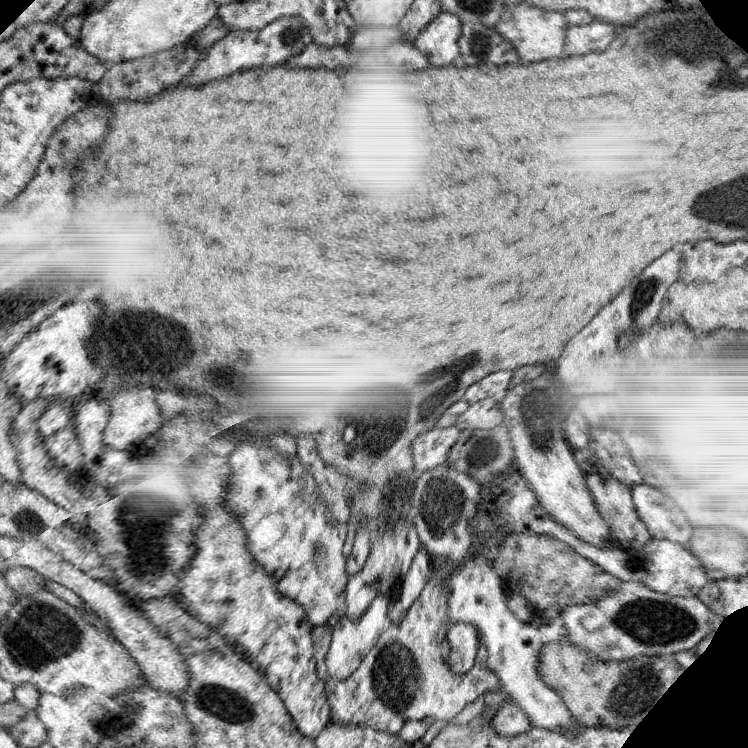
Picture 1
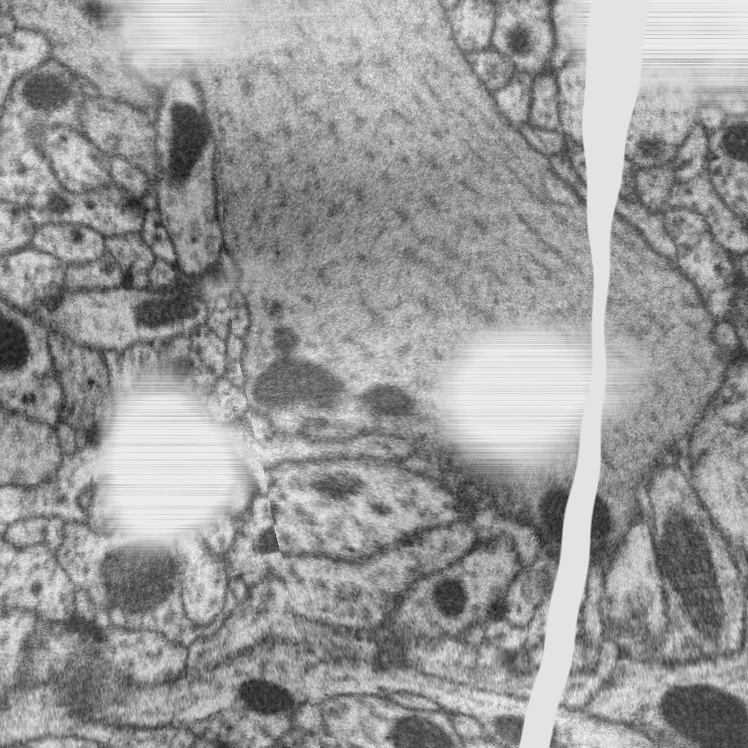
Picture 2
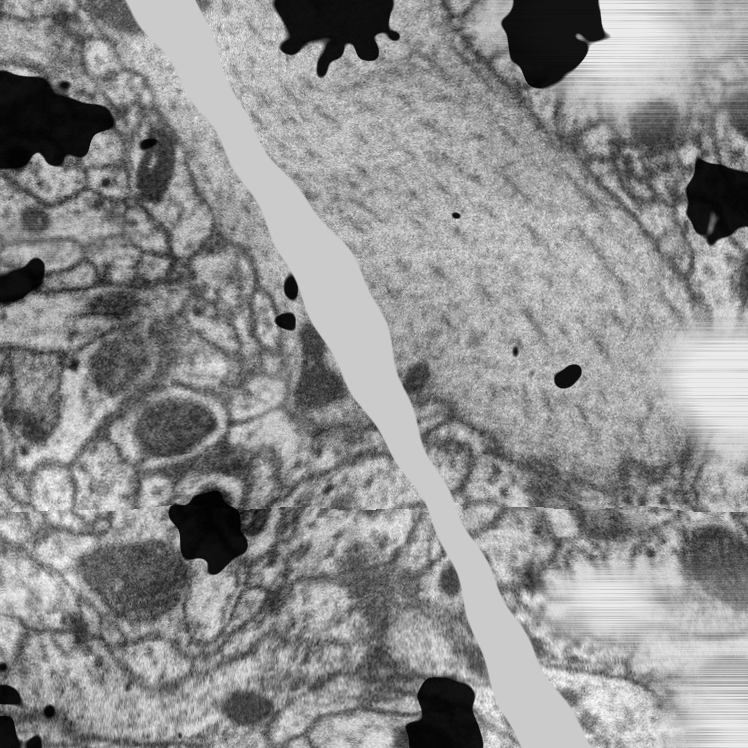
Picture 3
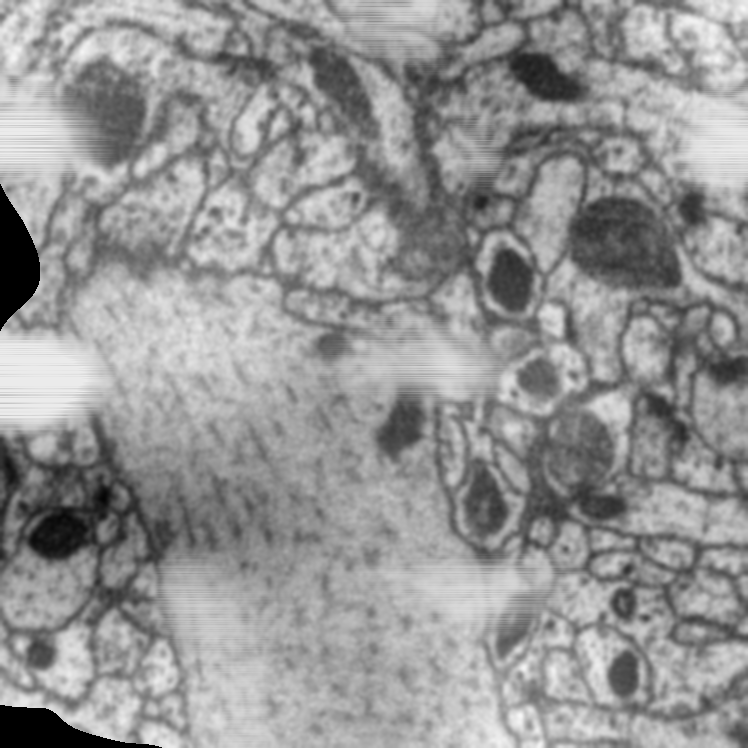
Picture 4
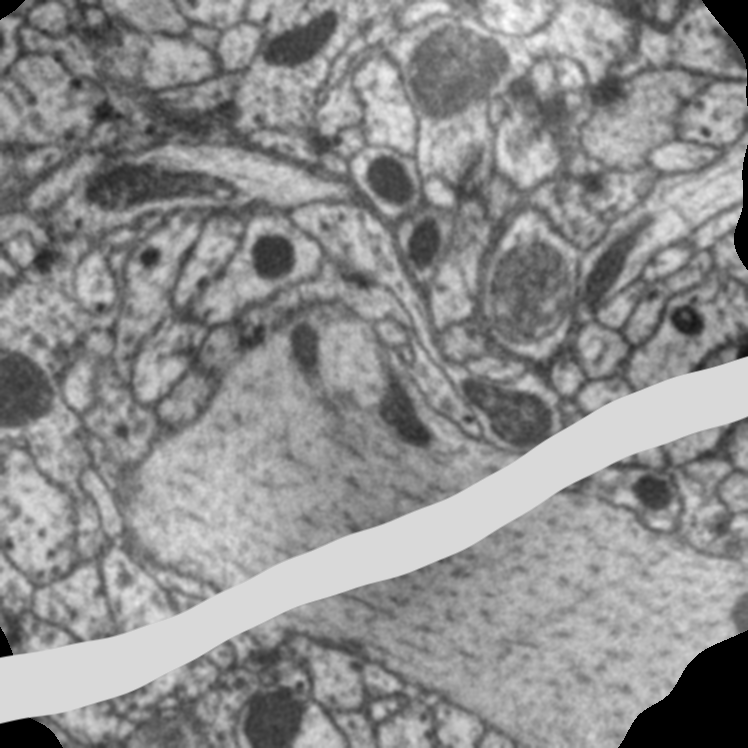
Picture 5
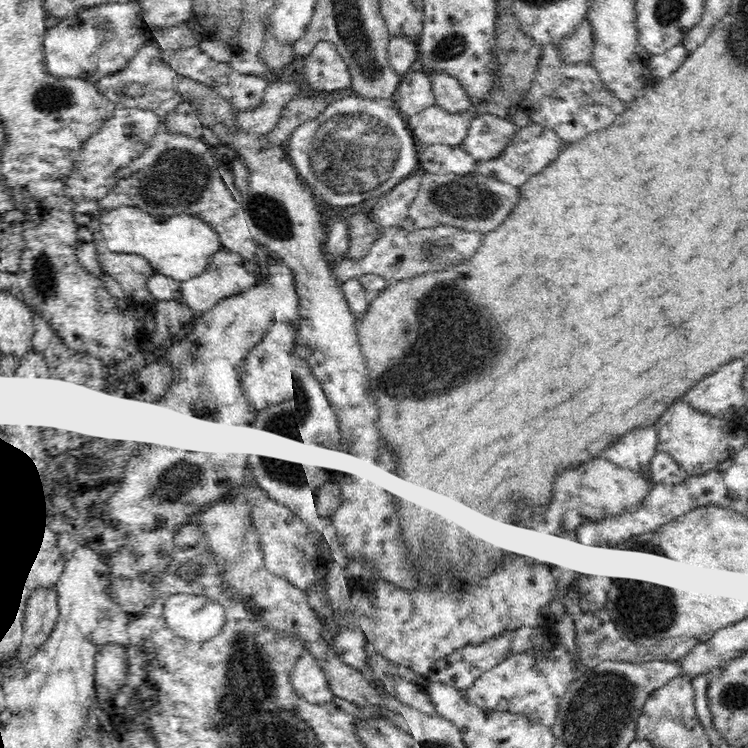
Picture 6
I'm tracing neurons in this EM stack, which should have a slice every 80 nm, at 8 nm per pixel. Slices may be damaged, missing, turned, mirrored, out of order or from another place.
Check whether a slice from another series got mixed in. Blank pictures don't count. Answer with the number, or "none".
none

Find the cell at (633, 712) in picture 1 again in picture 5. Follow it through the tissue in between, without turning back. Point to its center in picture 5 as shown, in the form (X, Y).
(632, 115)

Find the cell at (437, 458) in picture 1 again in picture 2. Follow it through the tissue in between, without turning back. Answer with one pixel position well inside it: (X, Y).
(229, 402)

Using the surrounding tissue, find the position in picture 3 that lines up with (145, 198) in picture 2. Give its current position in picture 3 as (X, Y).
(121, 204)

